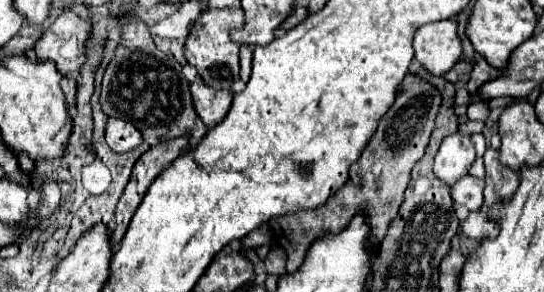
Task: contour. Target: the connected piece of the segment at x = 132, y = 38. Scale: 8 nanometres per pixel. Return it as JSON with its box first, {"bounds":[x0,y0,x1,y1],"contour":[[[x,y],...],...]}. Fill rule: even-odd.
{"bounds":[101,22,207,150],"contour":[[[131,22],[123,30],[123,40],[103,76],[101,106],[107,116],[127,118],[133,126],[137,126],[149,146],[187,136],[187,150],[193,150],[207,134],[207,126],[197,118],[189,82],[181,72],[181,64],[163,54],[155,46],[147,26],[139,22]]]}

